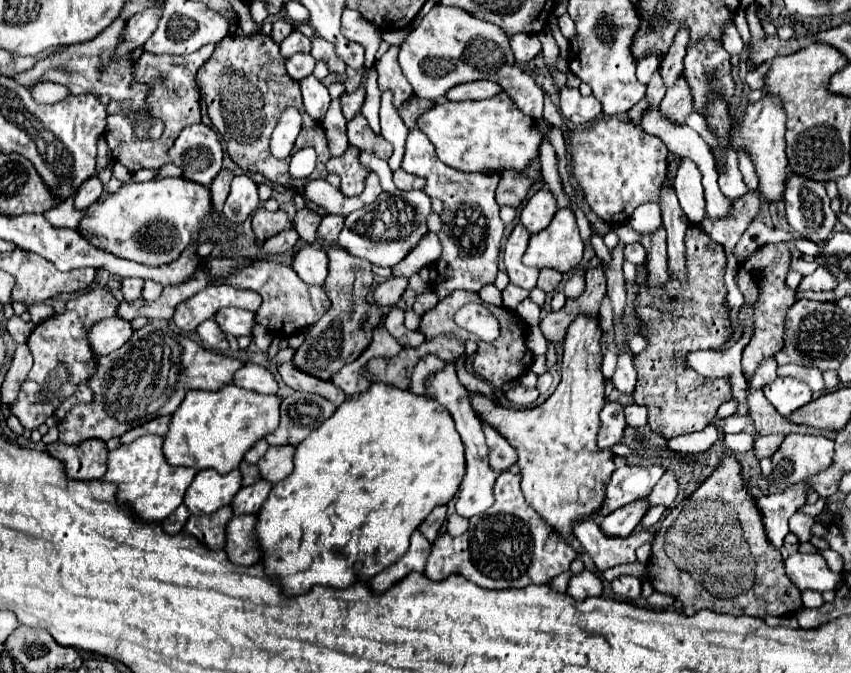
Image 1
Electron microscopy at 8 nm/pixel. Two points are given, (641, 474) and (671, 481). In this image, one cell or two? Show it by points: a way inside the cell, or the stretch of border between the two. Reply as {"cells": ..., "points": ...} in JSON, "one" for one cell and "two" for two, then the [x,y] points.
{"cells":"two","points":[[646,499],[646,497],[650,495],[650,493],[652,492],[652,489],[658,484],[658,481],[664,476],[664,473],[666,473],[666,471]]}

